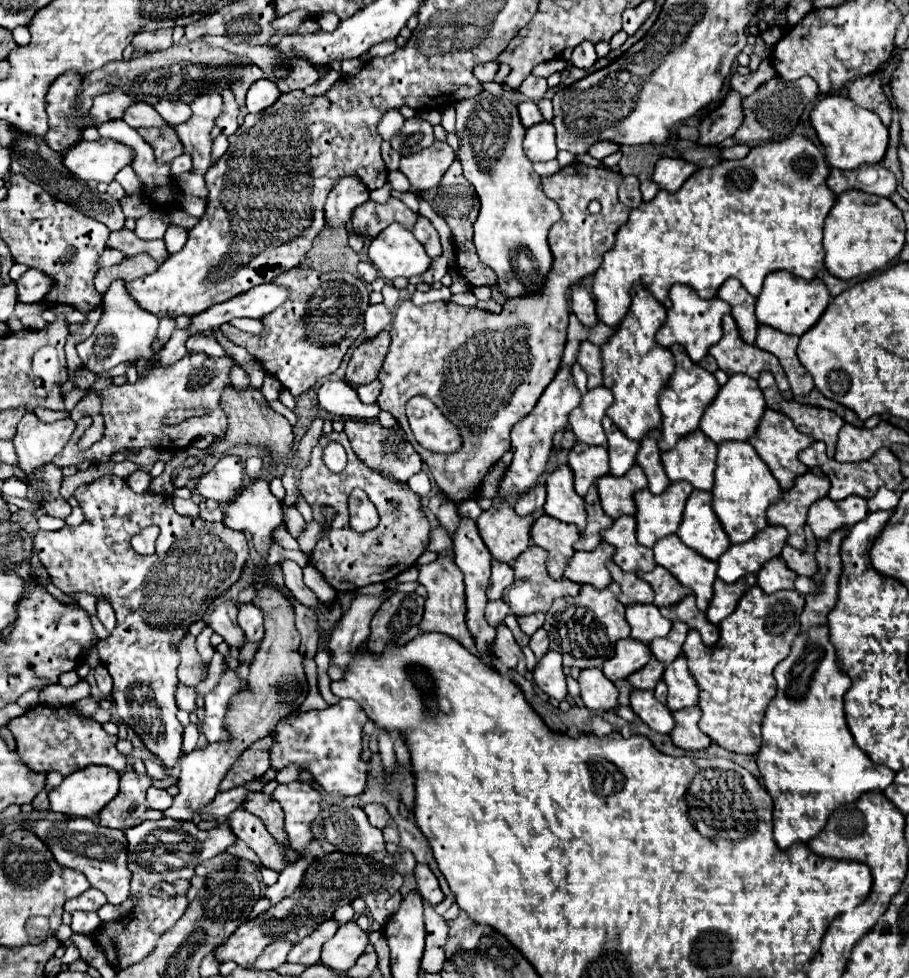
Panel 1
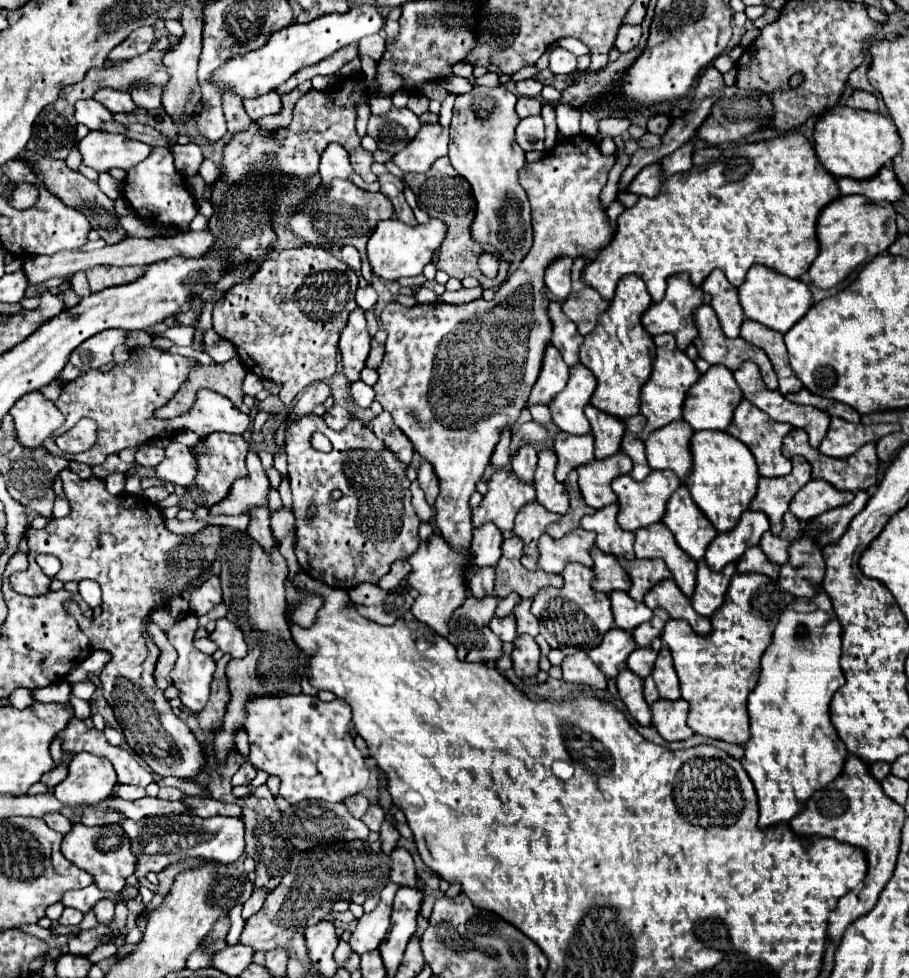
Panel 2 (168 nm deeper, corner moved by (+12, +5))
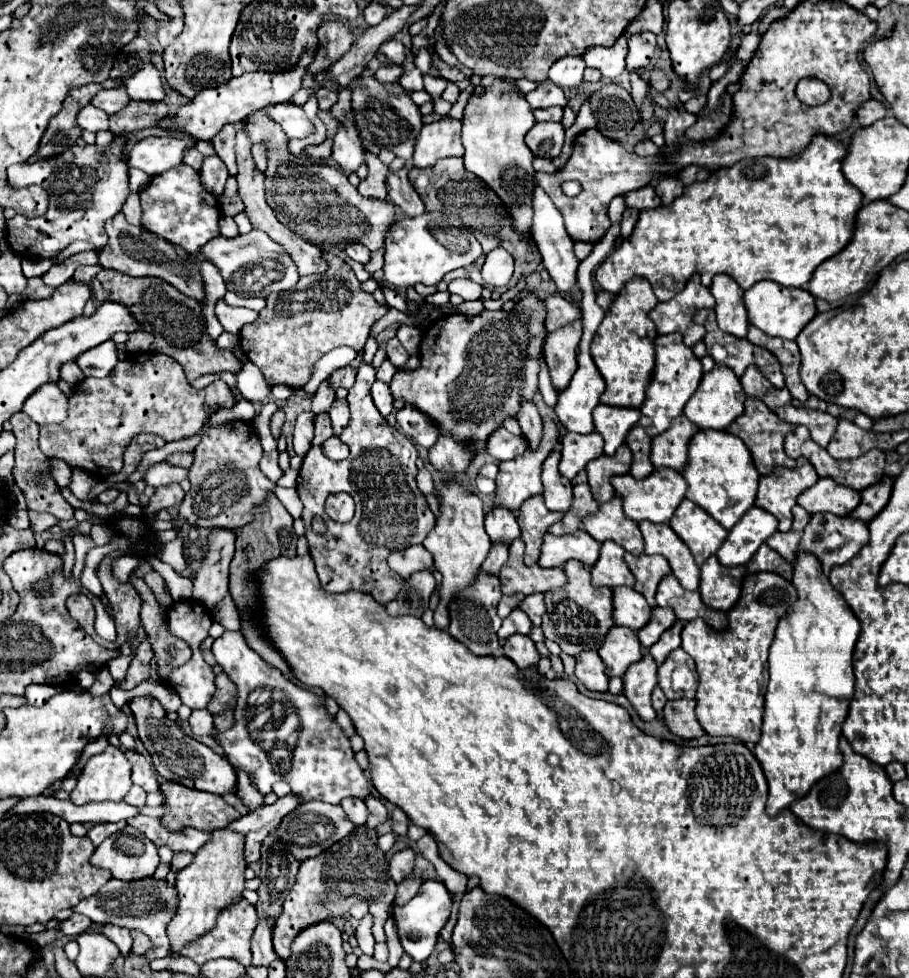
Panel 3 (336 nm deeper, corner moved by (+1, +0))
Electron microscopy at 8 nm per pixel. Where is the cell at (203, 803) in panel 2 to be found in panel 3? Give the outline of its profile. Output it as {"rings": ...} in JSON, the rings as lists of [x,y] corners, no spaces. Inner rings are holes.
{"rings":[[[161,783],[161,793],[165,799],[165,807],[167,813],[161,817],[161,825],[163,827],[181,827],[181,831],[185,827],[193,827],[197,831],[213,831],[213,829],[221,829],[227,827],[233,819],[239,819],[239,811],[233,809],[231,805],[227,805],[223,801],[221,795],[213,795],[213,793],[205,793],[205,791],[193,791],[189,787],[181,787],[181,783]]]}

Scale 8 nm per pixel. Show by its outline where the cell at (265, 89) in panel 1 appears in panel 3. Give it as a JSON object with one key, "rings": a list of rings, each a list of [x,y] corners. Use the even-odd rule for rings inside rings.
{"rings":[[[281,103],[269,107],[269,115],[283,127],[289,139],[305,139],[315,131],[313,123],[307,119],[305,111],[293,103]]]}

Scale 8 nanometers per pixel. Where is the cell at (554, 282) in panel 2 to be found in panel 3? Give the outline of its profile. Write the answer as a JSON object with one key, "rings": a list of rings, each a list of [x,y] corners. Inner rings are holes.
{"rings":[[[535,187],[535,191],[533,191],[533,227],[531,227],[531,233],[533,233],[533,239],[539,247],[539,253],[543,257],[543,265],[549,271],[551,279],[555,281],[559,293],[563,293],[563,295],[571,293],[575,279],[577,279],[575,273],[579,267],[579,261],[573,255],[573,239],[569,239],[561,213],[557,211],[553,201],[549,199],[549,195],[541,187]]]}

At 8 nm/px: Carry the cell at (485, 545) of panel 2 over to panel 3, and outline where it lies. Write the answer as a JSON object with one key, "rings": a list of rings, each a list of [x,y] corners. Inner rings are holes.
{"rings":[[[491,507],[485,515],[485,529],[491,541],[505,541],[507,545],[519,537],[519,523],[513,511],[505,511],[505,507]]]}

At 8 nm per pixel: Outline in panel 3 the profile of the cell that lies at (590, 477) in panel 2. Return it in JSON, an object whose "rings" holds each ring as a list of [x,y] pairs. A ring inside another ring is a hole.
{"rings":[[[621,445],[613,457],[601,455],[601,457],[587,463],[585,469],[587,469],[587,475],[589,475],[593,499],[597,503],[605,503],[615,495],[615,491],[611,487],[611,477],[629,473],[631,461],[633,461],[633,455],[631,455],[629,447]]]}

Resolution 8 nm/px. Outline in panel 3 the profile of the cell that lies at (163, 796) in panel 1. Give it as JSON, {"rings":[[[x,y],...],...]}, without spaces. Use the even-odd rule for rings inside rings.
{"rings":[[[133,785],[131,791],[123,797],[123,801],[129,805],[135,805],[135,807],[143,807],[145,805],[145,791],[141,791],[141,787]]]}

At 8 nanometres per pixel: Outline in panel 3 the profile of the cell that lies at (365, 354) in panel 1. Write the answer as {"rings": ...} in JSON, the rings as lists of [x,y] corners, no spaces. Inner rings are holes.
{"rings":[[[397,337],[389,339],[389,343],[387,343],[385,349],[387,349],[387,357],[389,357],[389,361],[391,361],[395,367],[401,367],[401,365],[409,359],[409,353],[403,349],[403,345],[399,343]]]}

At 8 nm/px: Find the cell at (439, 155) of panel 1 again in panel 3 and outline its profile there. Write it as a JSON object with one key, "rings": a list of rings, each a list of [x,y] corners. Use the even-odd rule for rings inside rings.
{"rings":[[[451,117],[423,125],[421,135],[417,135],[413,165],[427,169],[445,157],[463,157],[461,121]]]}

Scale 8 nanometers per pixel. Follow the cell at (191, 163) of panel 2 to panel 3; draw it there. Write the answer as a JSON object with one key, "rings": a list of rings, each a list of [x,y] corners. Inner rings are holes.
{"rings":[[[205,157],[203,167],[201,167],[201,183],[209,193],[219,197],[225,189],[227,177],[229,177],[227,167],[225,163],[221,163],[219,157]]]}

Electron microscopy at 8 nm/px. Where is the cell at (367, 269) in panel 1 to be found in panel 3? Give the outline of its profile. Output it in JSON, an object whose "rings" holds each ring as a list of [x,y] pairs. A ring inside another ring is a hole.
{"rings":[[[351,243],[345,247],[345,255],[351,257],[353,261],[359,261],[359,263],[367,263],[369,261],[369,249],[367,247],[361,247],[361,243]]]}

